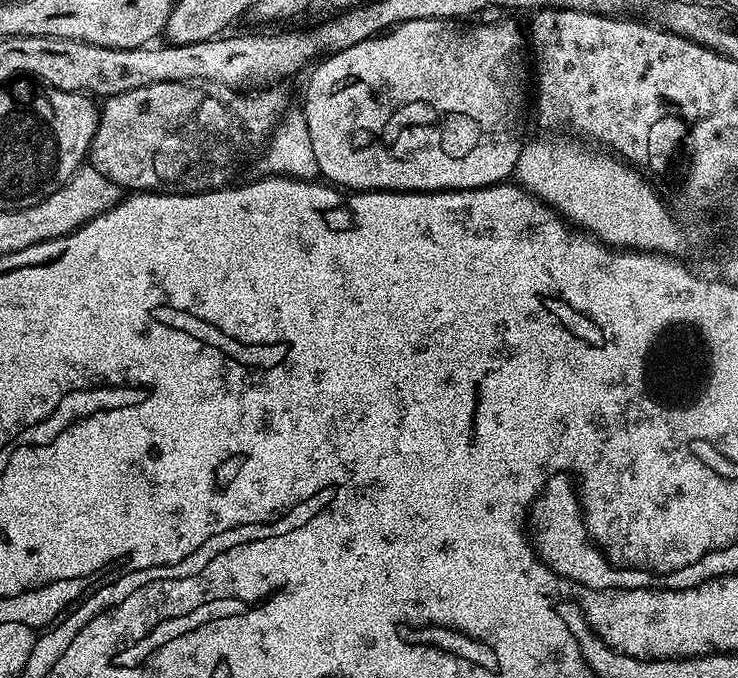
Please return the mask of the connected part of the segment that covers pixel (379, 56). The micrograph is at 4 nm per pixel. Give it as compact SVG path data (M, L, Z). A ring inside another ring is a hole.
M411 20L397 24L394 29L374 39L358 42L358 46L331 53L311 69L312 77L304 92L302 111L310 130L314 158L318 158L318 173L325 181L357 192L457 192L502 184L515 173L516 163L526 143L524 111L530 108L530 60L526 55L526 36L516 24L472 23L476 22Z

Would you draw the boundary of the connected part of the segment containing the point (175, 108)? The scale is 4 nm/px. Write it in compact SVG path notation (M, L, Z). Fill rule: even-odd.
M183 80L154 82L150 86L138 86L138 90L126 90L126 94L109 96L100 108L100 121L92 139L90 167L110 178L110 182L122 190L133 193L167 190L191 194L231 185L240 167L255 156L257 159L268 147L272 131L289 111L288 96L280 90L276 86L265 87L255 94L223 86L209 90L199 83Z

